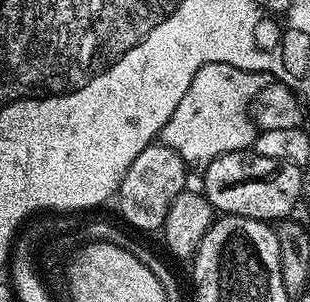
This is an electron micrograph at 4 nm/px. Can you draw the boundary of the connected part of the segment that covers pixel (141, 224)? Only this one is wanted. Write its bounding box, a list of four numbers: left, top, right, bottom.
[117,142,189,233]

